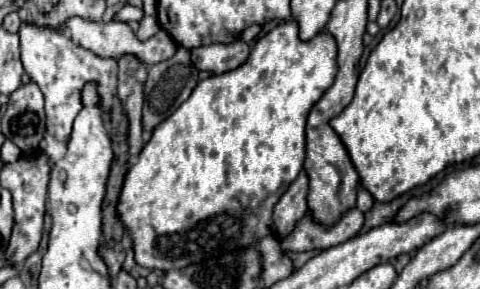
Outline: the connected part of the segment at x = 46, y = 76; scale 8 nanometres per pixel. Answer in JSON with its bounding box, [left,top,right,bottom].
[20,22,118,142]

